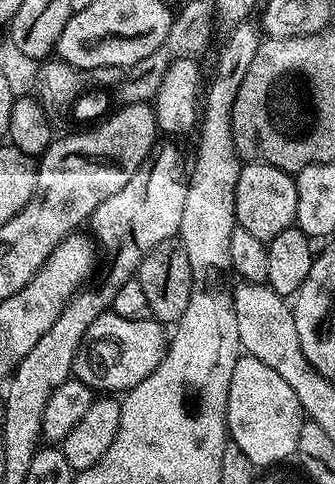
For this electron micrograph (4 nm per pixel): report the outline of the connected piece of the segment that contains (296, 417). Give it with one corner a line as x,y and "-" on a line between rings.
247,355
239,357
234,375
230,375
228,436
253,467
276,465
288,456
291,458
296,451
298,431
305,420
298,395
294,395
294,390
272,368

